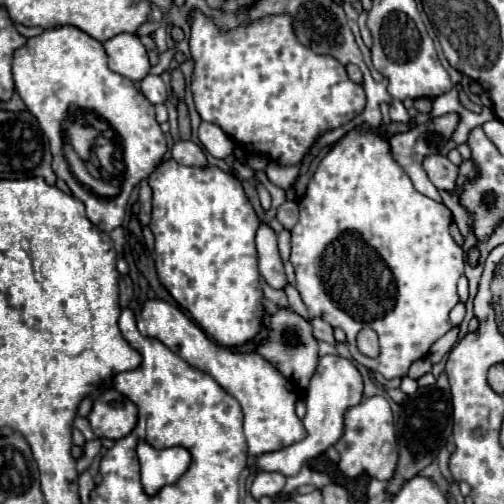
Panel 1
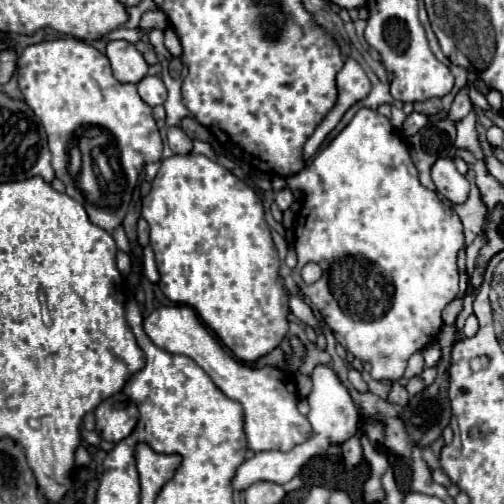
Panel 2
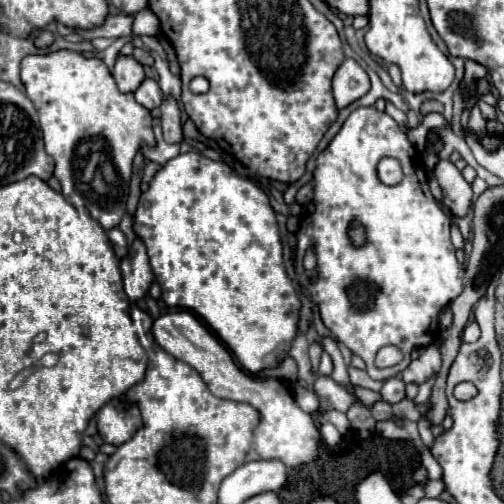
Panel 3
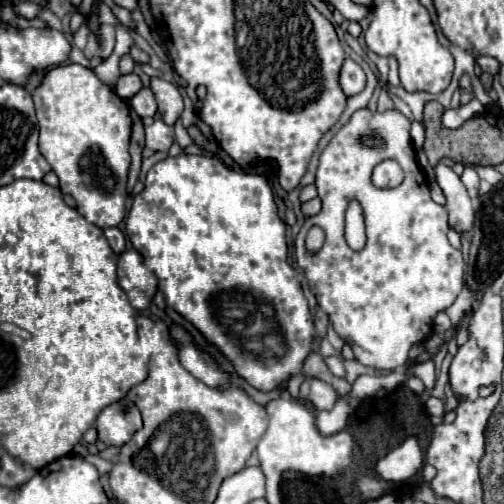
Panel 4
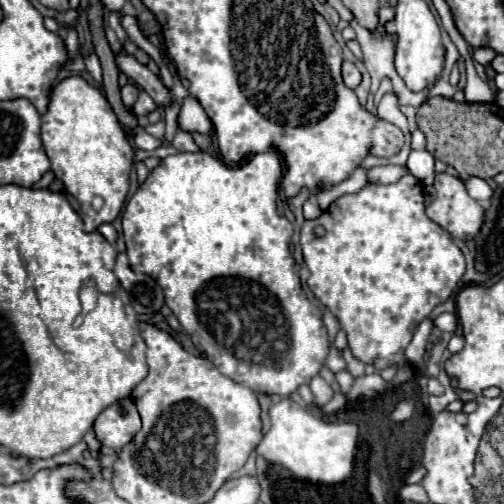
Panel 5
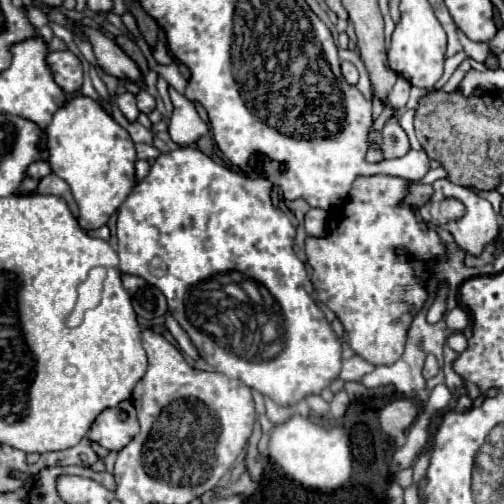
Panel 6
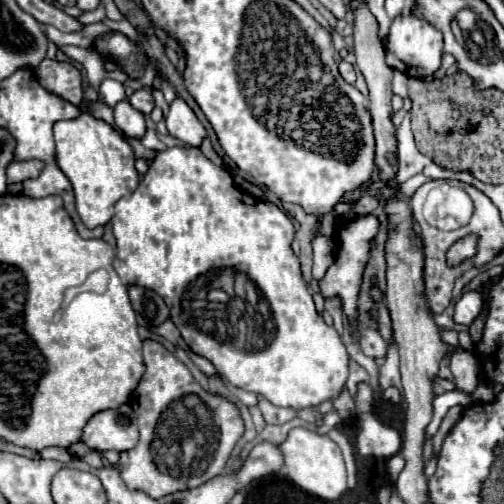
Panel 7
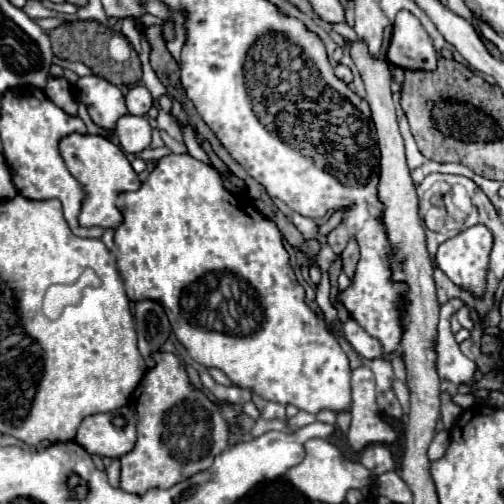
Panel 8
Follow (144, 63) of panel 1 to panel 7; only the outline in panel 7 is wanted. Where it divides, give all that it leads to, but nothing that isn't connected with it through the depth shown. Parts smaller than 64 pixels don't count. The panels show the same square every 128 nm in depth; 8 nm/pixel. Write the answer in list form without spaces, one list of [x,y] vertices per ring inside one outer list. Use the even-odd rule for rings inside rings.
[[[128,100],[120,102],[116,108],[114,108],[114,120],[116,120],[116,126],[118,130],[126,136],[126,138],[136,138],[140,140],[146,132],[146,122],[144,122],[144,116],[134,110]]]

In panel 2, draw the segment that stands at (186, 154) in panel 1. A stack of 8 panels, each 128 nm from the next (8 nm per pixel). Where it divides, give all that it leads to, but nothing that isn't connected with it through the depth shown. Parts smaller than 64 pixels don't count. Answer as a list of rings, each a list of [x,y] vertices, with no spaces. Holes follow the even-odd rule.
[[[168,126],[168,146],[174,154],[188,154],[192,150],[192,140],[178,126]]]

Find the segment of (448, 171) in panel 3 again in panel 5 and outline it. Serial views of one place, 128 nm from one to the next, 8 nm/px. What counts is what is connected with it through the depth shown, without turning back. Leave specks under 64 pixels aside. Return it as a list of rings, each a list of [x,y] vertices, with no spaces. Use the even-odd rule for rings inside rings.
[[[446,172],[436,174],[436,200],[426,208],[426,214],[440,224],[452,238],[472,240],[484,224],[484,208],[470,198],[464,182]]]

